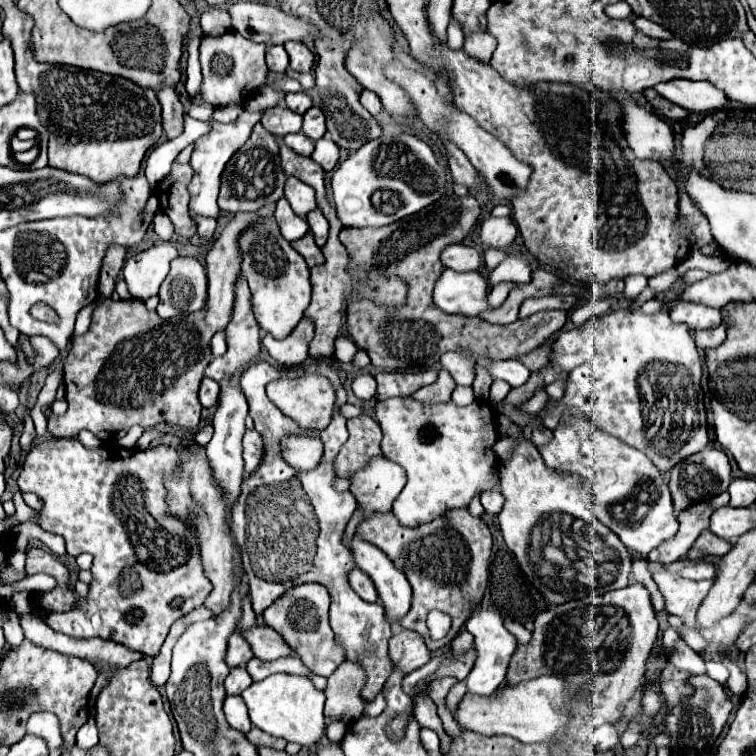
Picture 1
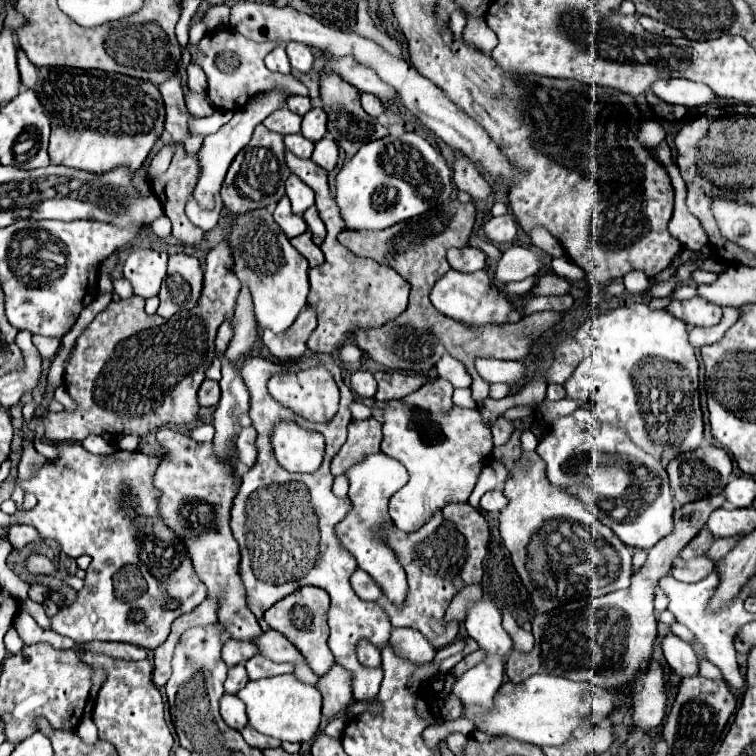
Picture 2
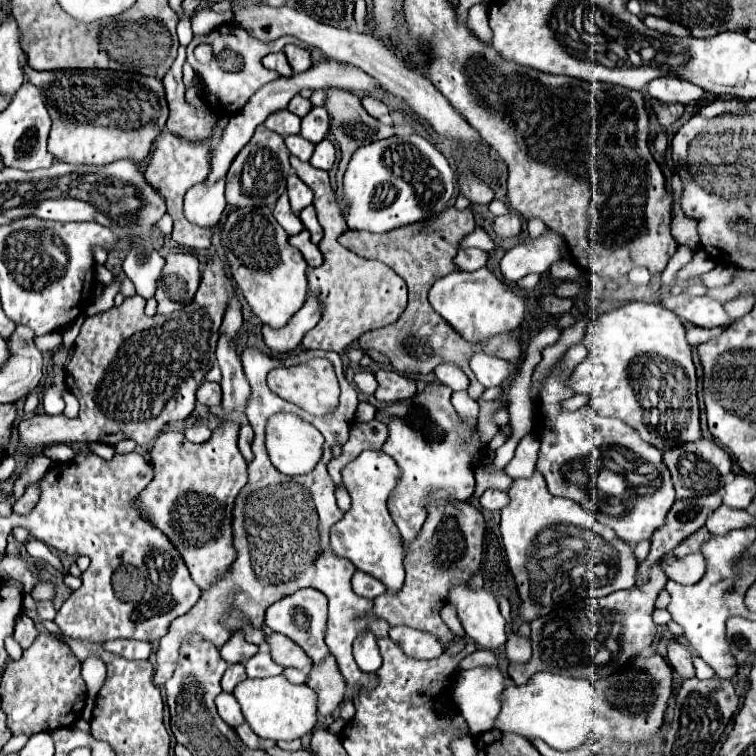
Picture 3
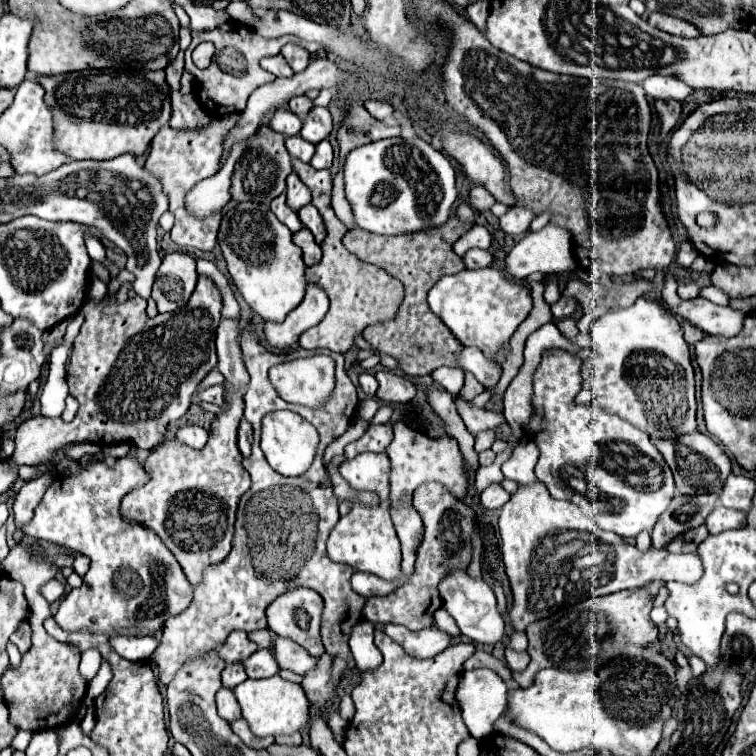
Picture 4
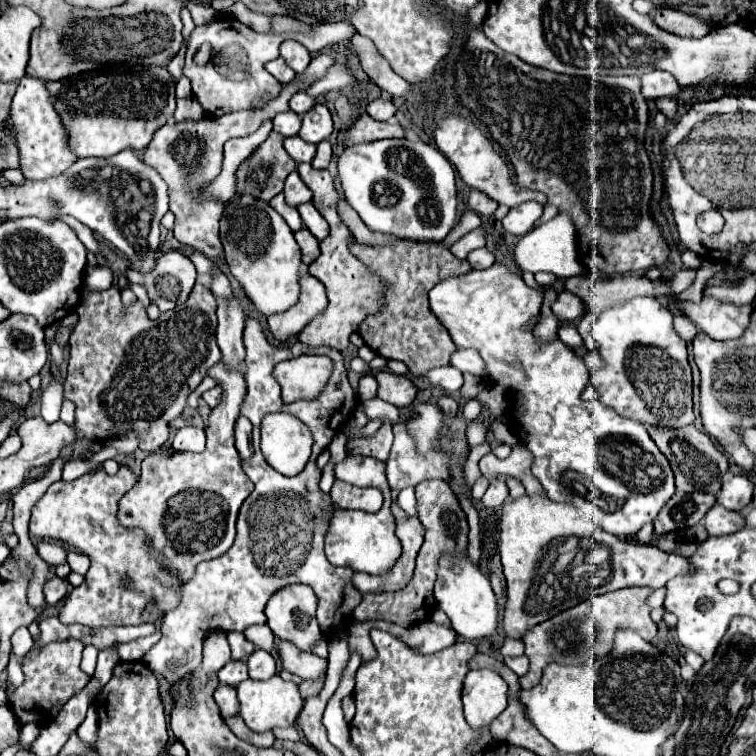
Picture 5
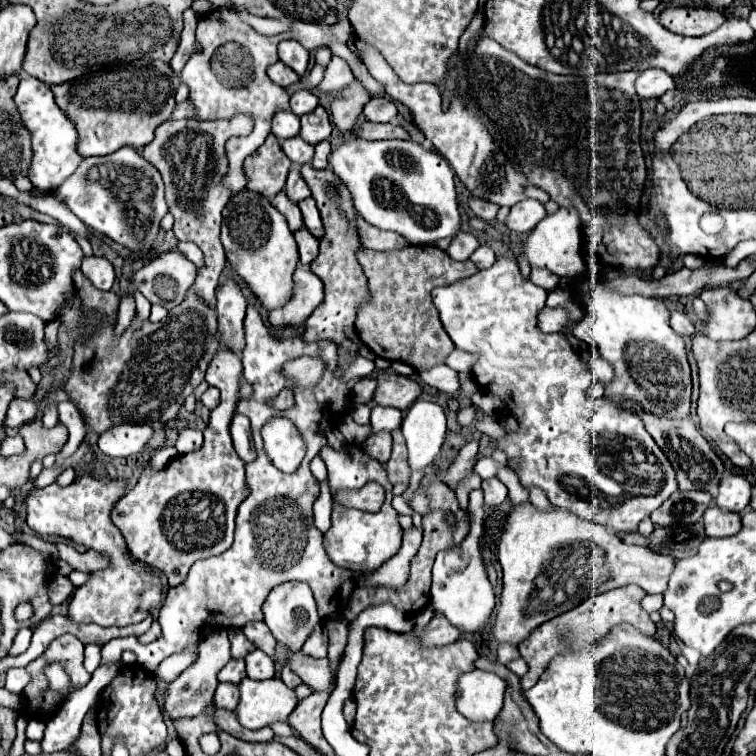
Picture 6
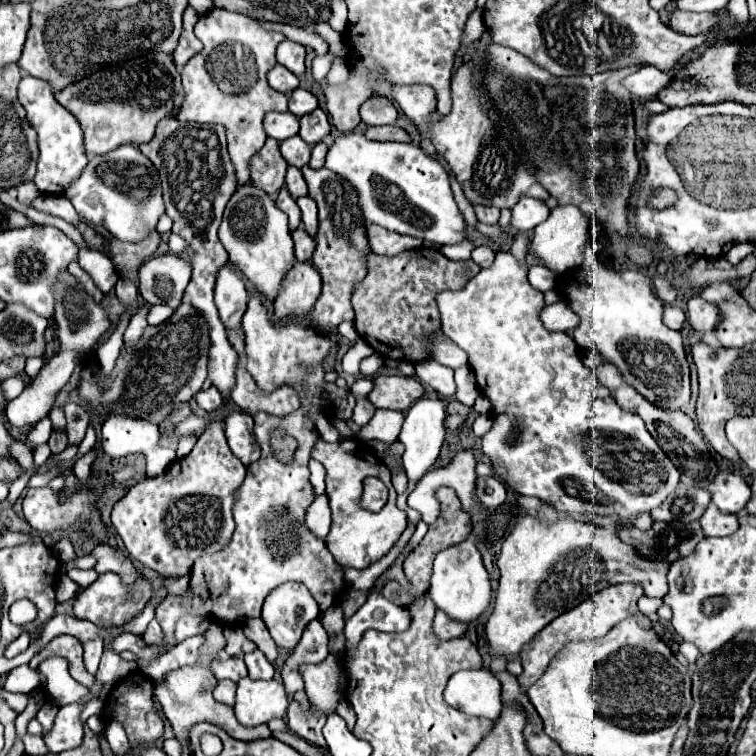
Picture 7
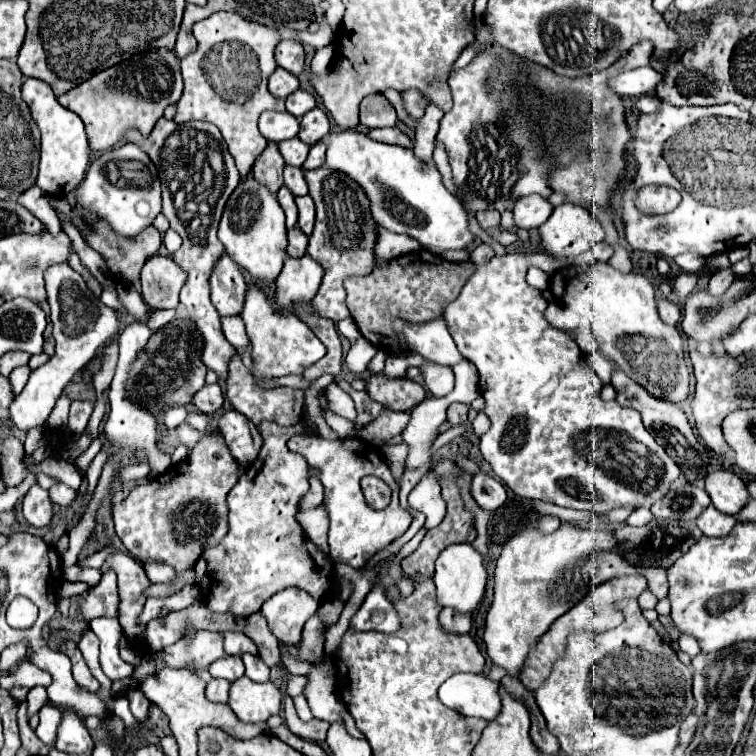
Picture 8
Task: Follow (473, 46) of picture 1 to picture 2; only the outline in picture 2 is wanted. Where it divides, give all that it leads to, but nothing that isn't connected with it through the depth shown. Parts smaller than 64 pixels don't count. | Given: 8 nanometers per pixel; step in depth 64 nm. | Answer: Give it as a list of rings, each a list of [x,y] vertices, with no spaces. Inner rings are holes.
[[[468,16],[466,28],[464,28],[464,40],[488,54],[496,46],[496,34],[488,28],[484,16]]]

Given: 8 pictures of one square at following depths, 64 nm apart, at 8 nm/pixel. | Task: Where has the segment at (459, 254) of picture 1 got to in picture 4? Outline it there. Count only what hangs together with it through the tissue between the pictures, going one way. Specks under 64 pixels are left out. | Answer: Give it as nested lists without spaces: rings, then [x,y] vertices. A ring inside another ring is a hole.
[[[472,248],[464,254],[464,264],[468,268],[486,268],[492,264],[492,254],[488,250],[480,250],[480,248]]]

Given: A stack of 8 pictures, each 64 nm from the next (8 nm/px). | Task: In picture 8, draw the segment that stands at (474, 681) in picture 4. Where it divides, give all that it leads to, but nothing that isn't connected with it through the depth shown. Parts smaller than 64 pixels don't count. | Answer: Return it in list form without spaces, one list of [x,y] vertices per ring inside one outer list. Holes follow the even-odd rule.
[[[484,673],[455,674],[440,688],[440,702],[462,716],[474,716],[482,720],[494,720],[500,712],[500,696],[498,696],[498,682],[488,680]]]

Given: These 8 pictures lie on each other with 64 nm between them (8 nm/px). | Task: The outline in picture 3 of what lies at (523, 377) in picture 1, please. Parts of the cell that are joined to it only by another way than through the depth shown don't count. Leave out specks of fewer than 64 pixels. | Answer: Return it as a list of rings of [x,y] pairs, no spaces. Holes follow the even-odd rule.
[[[476,352],[470,358],[470,368],[476,374],[478,382],[484,388],[492,388],[492,386],[500,386],[512,372],[512,366],[508,360],[502,358],[494,358],[488,356],[484,352]]]

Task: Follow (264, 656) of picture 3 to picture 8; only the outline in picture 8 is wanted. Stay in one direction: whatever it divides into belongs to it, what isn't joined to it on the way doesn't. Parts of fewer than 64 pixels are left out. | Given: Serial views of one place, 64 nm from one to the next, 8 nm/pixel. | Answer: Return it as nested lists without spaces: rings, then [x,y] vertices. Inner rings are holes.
[[[244,654],[242,656],[244,666],[246,666],[246,676],[254,682],[266,682],[270,668],[260,660],[260,656],[252,656],[252,654]]]

